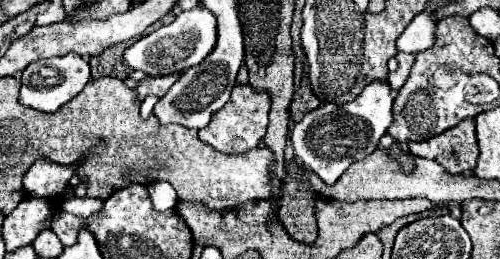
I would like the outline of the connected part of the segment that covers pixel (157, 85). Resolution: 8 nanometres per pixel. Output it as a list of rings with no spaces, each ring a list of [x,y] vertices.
[[[165,75],[165,77],[147,77],[139,83],[137,87],[137,93],[139,93],[139,99],[145,99],[147,95],[157,95],[157,97],[163,97],[169,87],[177,81],[179,75]]]

